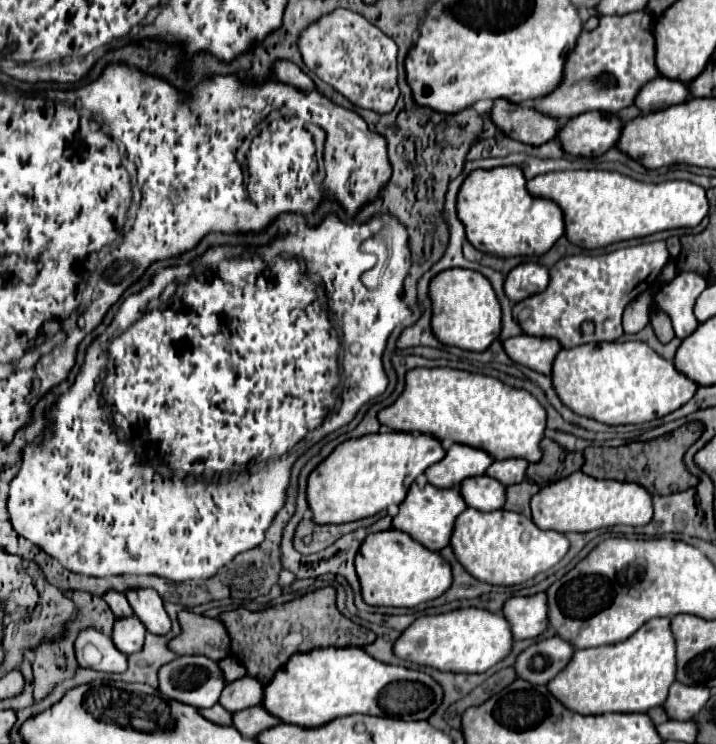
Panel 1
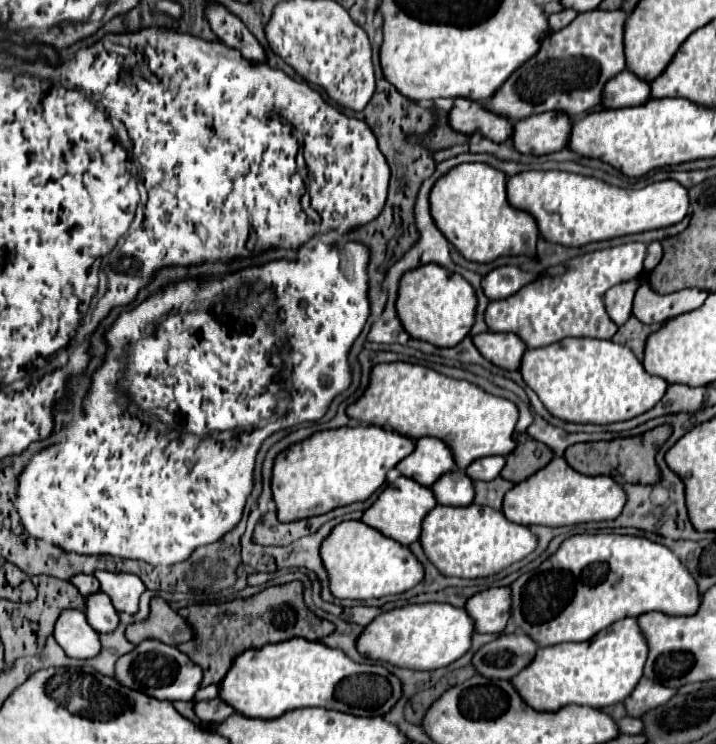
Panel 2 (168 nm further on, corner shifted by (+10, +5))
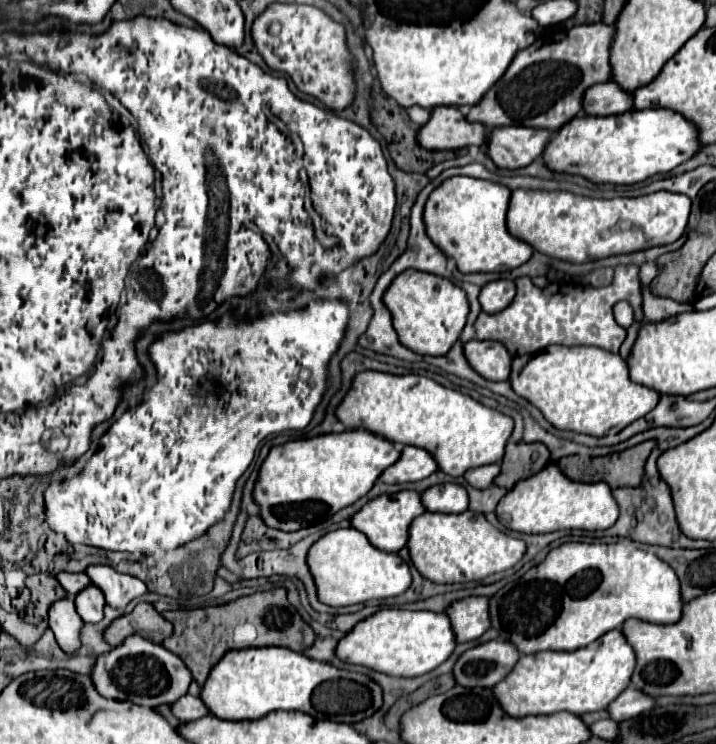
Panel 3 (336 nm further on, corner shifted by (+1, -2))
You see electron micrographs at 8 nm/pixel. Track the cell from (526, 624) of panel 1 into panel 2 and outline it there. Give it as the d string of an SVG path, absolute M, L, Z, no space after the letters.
M509 587L485 589L467 601L467 613L475 619L477 633L503 633L509 623Z

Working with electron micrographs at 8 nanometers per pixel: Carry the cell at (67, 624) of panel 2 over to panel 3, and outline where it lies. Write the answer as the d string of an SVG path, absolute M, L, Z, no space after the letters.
M70 596L56 600L50 606L50 614L48 614L48 624L50 630L56 636L56 642L62 646L64 652L72 654L76 648L80 648L80 628L82 628L82 618L76 612L74 600Z

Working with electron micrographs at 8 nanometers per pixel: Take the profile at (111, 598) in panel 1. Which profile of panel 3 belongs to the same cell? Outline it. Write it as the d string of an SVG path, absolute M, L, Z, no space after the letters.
M62 572L56 576L68 594L78 594L78 590L82 590L84 586L90 584L90 578L84 572Z

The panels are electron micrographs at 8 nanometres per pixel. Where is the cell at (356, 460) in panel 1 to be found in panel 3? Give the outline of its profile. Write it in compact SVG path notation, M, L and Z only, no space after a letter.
M344 430L340 434L332 432L332 434L320 434L314 438L304 438L304 440L290 440L282 446L270 448L266 460L260 466L258 480L252 490L252 498L258 504L260 518L266 522L266 526L284 530L284 532L308 528L328 520L332 514L336 514L344 506L354 504L360 496L364 496L374 486L382 470L398 460L398 456L400 452L394 448L392 442L366 430Z

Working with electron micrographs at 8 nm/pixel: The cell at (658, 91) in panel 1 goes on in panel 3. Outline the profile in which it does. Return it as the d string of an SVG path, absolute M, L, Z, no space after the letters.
M604 82L602 86L590 86L582 108L590 116L610 116L632 110L632 94L624 92L616 82Z

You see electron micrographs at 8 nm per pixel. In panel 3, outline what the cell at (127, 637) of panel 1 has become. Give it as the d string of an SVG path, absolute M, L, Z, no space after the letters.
M94 584L86 586L86 590L80 590L76 594L76 610L82 616L84 622L100 622L102 620L102 608L106 604L102 590L98 590Z

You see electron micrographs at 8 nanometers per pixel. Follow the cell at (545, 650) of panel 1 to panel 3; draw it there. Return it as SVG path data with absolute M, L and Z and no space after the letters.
M490 640L458 656L452 674L456 684L466 688L490 688L498 684L518 662L520 654L510 642Z

